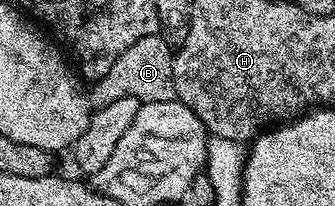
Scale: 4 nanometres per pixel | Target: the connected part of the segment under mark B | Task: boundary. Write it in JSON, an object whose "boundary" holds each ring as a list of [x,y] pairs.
{"boundary":[[[161,34],[144,37],[136,41],[136,45],[124,49],[124,53],[116,57],[116,65],[112,65],[104,77],[93,80],[91,87],[94,88],[89,88],[88,98],[94,109],[112,105],[112,101],[120,101],[120,97],[136,97],[139,104],[175,98],[174,51]]]}

